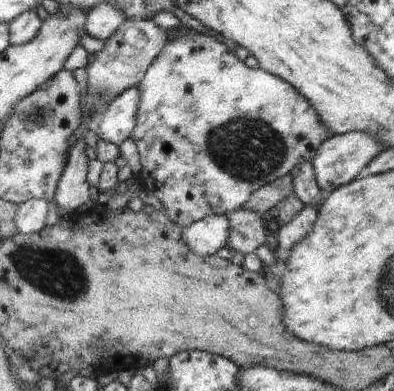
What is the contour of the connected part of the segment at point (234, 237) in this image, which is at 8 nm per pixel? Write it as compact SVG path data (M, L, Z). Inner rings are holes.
M240 208L239 210L229 211L224 214L231 223L229 233L229 249L234 252L248 255L262 245L265 245L266 236L263 224L266 221L257 213Z

